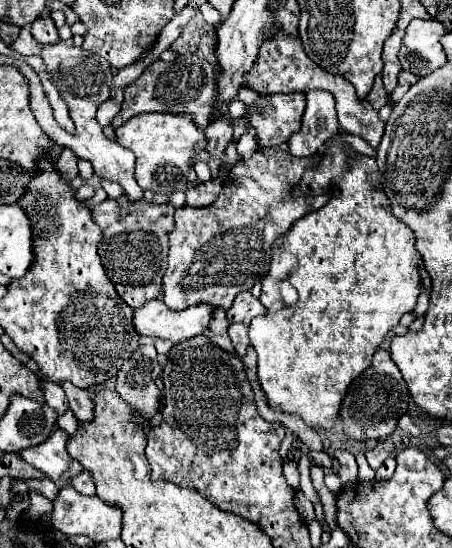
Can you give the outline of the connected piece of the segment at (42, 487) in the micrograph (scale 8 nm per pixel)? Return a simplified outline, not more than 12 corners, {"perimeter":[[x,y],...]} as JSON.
{"perimeter":[[30,480],[28,488],[54,500],[60,488],[50,480]]}

